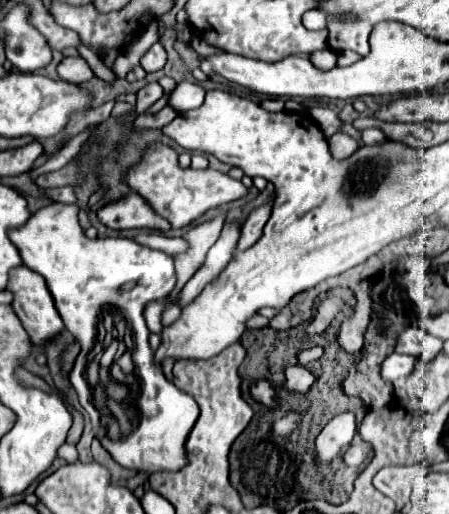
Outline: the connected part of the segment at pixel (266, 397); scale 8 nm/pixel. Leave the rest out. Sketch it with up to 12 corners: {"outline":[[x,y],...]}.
{"outline":[[267,380],[251,386],[251,394],[265,406],[277,406],[275,390]]}

